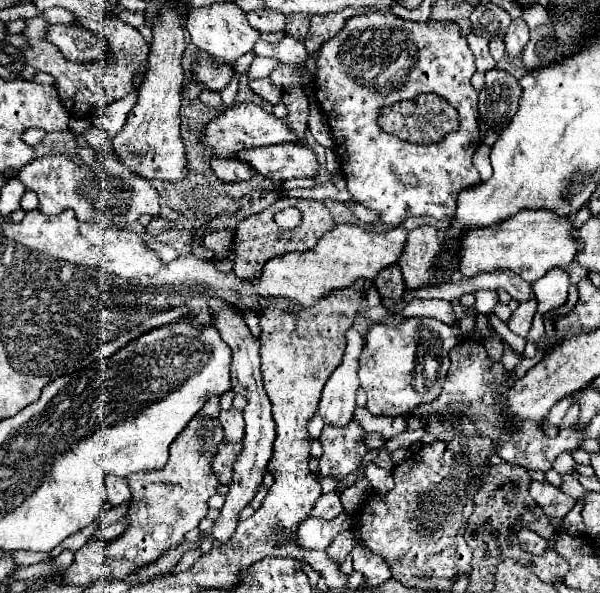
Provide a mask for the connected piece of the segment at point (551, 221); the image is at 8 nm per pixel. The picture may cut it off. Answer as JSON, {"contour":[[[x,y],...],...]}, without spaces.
{"contour":[[[522,210],[516,216],[504,220],[504,224],[494,224],[492,228],[472,230],[464,240],[460,240],[460,272],[470,278],[478,272],[490,270],[514,270],[526,282],[536,282],[550,268],[564,268],[576,260],[584,242],[574,238],[574,220],[570,216],[558,216],[554,210]]]}

